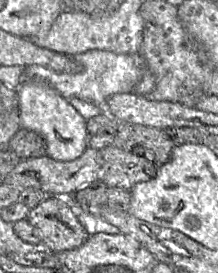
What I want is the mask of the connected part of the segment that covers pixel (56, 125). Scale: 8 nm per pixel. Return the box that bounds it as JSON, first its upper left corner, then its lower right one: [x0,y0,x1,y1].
[17,81,88,162]

